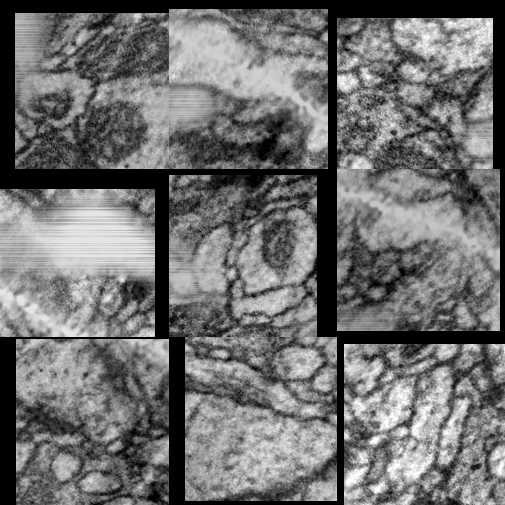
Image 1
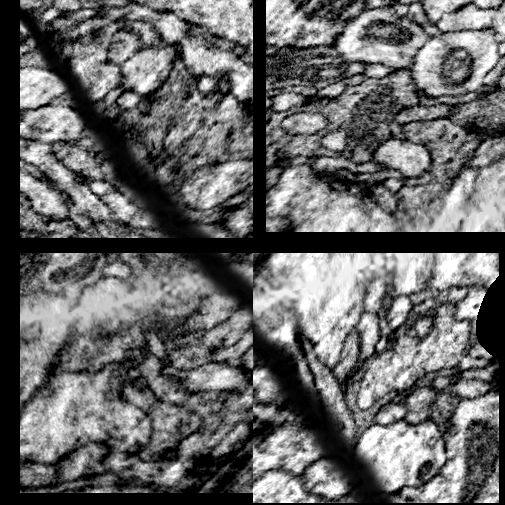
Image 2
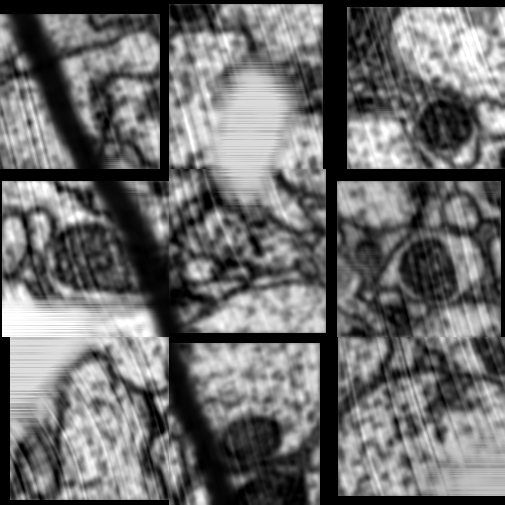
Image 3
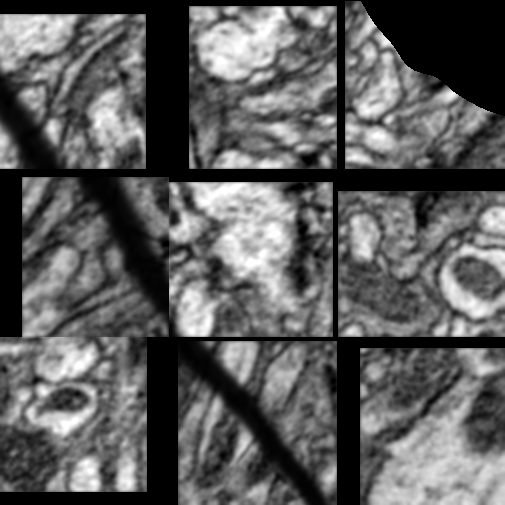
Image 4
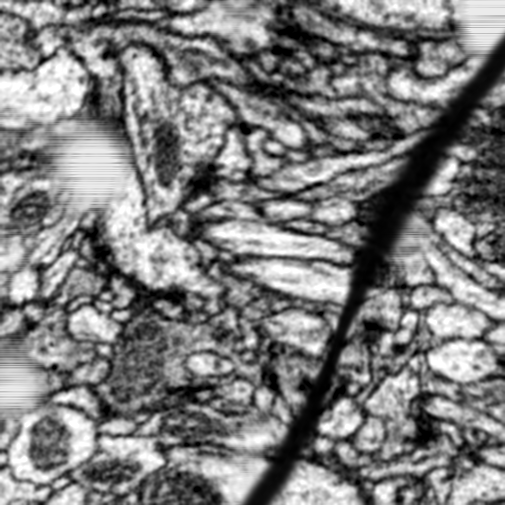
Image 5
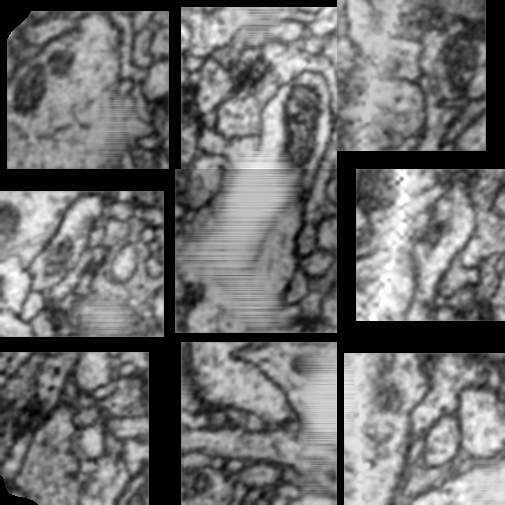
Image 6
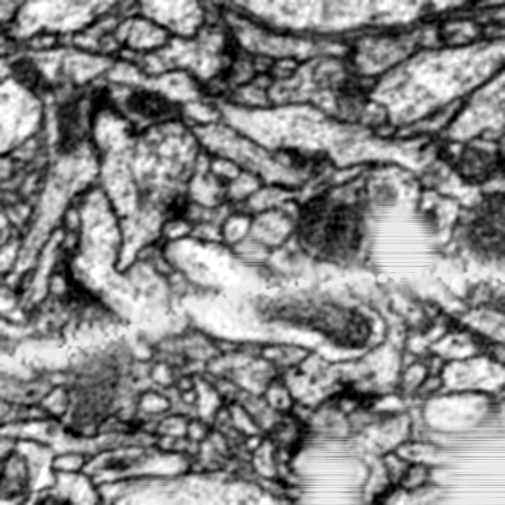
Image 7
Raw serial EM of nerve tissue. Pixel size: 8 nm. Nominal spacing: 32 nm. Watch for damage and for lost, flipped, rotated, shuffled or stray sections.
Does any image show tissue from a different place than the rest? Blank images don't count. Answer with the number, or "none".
3

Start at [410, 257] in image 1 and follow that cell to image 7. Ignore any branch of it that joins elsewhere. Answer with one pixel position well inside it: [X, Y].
[26, 152]

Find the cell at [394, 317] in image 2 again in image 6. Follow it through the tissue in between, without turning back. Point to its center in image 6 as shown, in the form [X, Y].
[199, 459]

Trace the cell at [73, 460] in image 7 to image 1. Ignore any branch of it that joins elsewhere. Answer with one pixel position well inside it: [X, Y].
[55, 61]

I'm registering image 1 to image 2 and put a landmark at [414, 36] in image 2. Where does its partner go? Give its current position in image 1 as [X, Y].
[24, 107]

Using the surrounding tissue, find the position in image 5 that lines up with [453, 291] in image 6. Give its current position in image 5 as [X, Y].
[295, 72]

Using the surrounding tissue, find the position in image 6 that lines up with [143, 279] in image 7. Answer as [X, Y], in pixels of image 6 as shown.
[227, 321]

